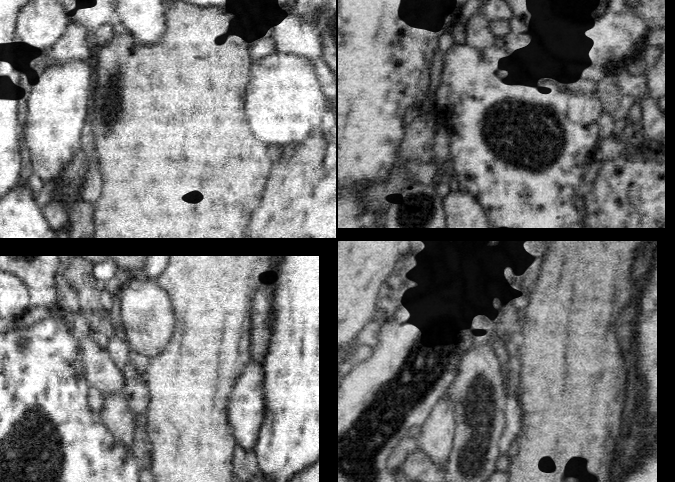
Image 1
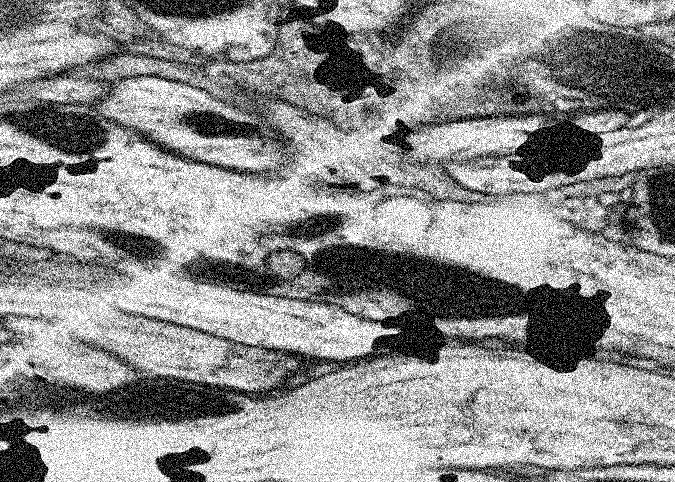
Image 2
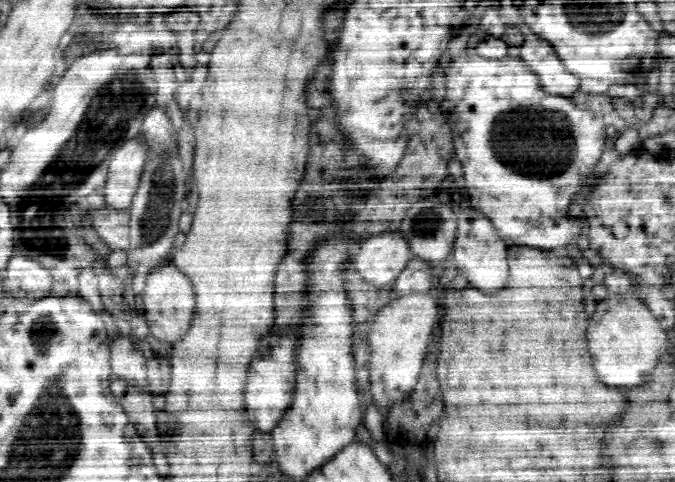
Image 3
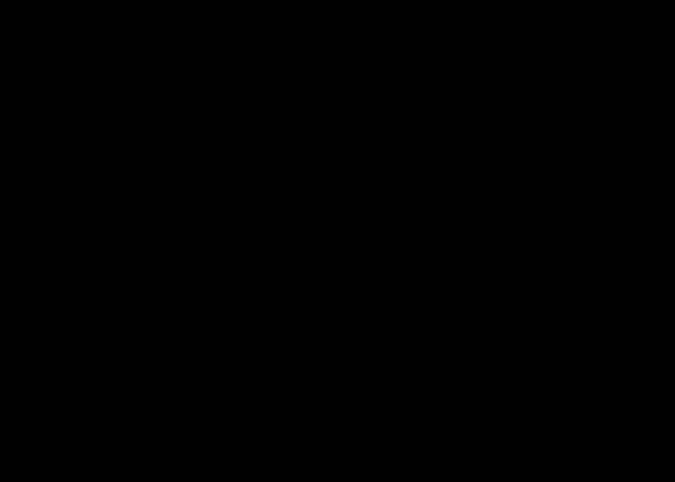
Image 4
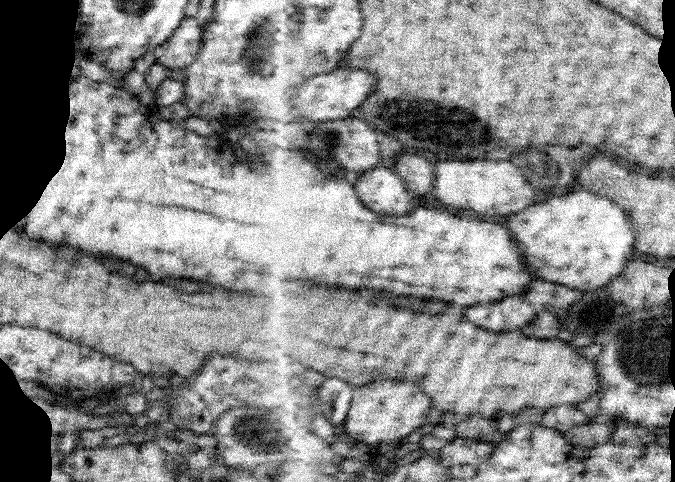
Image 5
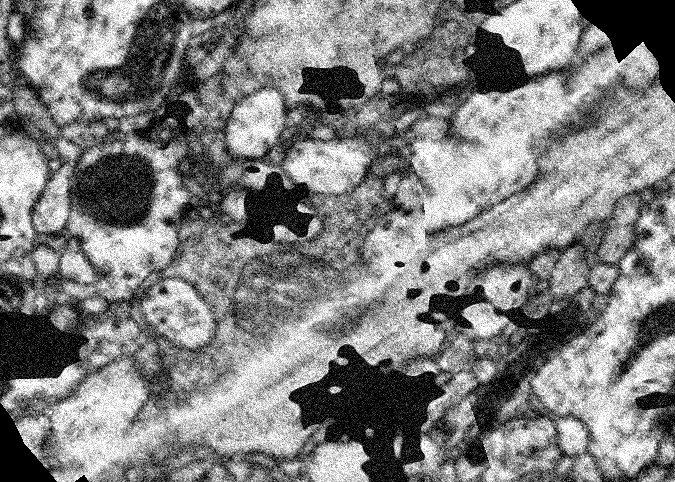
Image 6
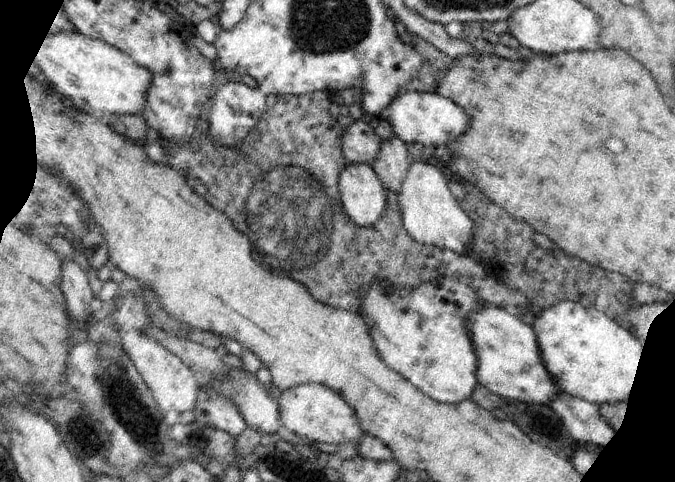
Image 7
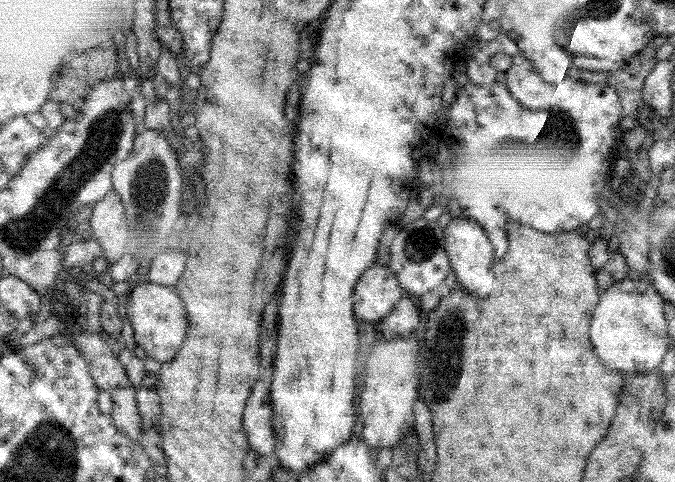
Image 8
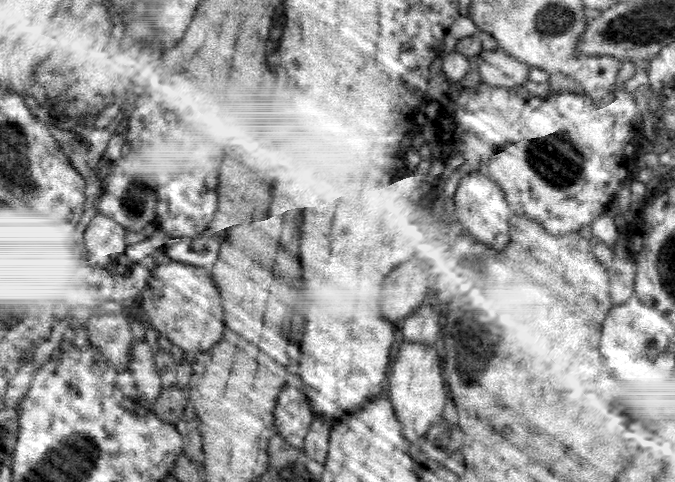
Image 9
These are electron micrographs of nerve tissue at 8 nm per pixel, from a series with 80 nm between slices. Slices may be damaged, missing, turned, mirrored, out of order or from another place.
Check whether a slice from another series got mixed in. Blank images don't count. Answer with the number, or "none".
2

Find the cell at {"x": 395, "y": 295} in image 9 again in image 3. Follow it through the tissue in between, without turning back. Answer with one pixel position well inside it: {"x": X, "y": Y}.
{"x": 380, "y": 261}

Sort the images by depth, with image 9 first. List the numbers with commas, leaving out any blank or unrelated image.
9, 5, 8, 1, 3, 7, 6

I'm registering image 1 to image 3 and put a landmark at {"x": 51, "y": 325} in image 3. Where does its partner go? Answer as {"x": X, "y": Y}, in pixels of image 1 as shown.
{"x": 32, "y": 340}

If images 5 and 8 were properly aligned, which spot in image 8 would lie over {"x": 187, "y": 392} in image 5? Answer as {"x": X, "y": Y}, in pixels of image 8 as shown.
{"x": 180, "y": 119}

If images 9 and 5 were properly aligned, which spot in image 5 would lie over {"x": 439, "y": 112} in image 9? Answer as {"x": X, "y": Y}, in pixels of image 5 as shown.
{"x": 218, "y": 115}

